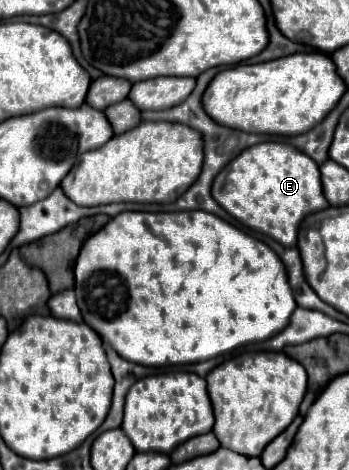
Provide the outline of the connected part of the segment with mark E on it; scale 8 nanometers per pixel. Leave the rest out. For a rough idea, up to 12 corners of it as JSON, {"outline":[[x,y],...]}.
{"outline":[[258,143],[214,179],[242,225],[296,247],[328,207],[294,145]]}

